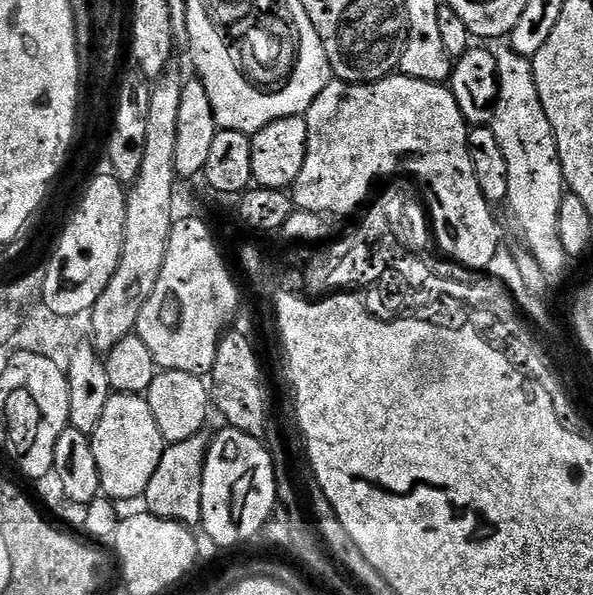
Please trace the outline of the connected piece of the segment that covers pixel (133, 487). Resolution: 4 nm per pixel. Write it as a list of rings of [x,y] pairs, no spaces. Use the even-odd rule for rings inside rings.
[[[113,392],[90,440],[103,496],[116,503],[143,498],[166,448],[162,431],[158,431],[158,423],[154,423],[147,396]]]

